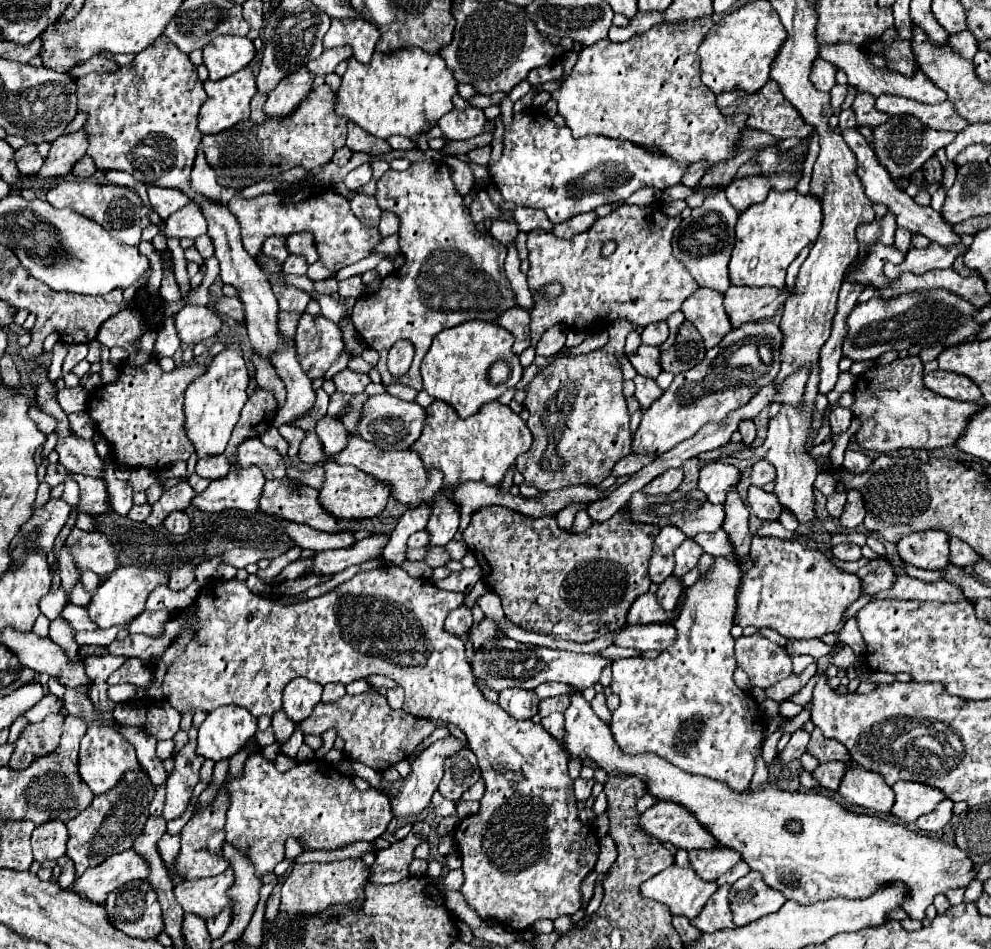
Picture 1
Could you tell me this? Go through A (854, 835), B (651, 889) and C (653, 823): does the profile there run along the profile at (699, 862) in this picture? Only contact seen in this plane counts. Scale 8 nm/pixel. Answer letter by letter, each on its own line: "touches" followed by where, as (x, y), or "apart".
A: touches (732, 849)
B: touches (700, 876)
C: touches (702, 848)

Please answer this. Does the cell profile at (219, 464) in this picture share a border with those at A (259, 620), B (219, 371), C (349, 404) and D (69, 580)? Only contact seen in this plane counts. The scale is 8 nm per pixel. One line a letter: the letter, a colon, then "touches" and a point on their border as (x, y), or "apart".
A: apart
B: touches (211, 454)
C: apart
D: apart

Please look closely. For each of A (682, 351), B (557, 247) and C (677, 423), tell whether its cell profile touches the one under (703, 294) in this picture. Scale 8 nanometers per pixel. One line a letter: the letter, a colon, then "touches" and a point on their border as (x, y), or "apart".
A: touches (698, 332)
B: touches (689, 297)
C: touches (721, 340)

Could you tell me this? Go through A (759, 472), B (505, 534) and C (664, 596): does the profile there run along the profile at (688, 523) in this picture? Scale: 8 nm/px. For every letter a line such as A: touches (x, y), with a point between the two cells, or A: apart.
A: apart
B: touches (640, 522)
C: apart

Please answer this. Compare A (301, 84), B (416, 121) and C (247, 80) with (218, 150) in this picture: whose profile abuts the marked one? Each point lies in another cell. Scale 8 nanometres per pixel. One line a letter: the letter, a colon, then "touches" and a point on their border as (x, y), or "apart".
A: touches (293, 111)
B: touches (335, 111)
C: touches (227, 129)

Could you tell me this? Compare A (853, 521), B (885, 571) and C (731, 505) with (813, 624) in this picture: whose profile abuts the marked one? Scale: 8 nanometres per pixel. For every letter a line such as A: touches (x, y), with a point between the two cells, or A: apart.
A: apart
B: touches (861, 582)
C: touches (750, 544)

